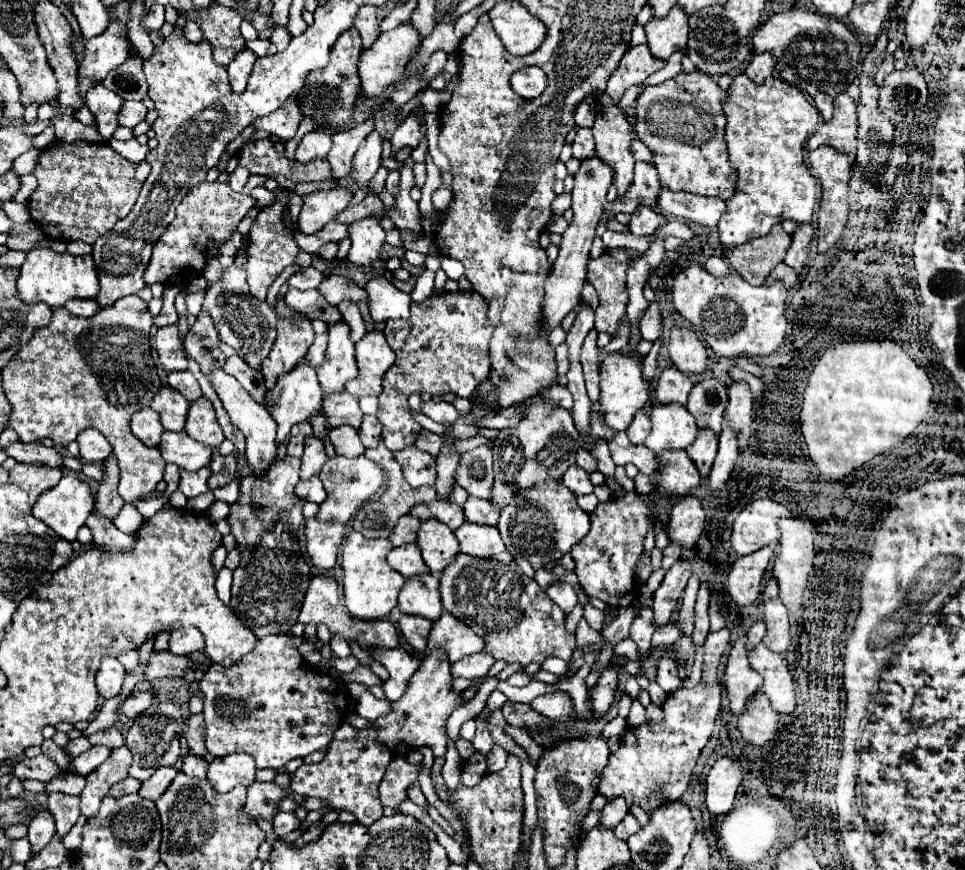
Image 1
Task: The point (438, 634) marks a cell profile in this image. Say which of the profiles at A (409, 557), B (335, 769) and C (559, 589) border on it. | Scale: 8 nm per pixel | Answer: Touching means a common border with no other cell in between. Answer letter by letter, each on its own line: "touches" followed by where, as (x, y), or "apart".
A: apart
B: touches (443, 651)
C: apart

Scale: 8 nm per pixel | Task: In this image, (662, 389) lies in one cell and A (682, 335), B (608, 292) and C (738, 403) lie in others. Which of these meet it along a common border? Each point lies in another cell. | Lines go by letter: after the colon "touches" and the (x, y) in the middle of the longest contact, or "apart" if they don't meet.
A: touches (681, 371)
B: apart
C: apart

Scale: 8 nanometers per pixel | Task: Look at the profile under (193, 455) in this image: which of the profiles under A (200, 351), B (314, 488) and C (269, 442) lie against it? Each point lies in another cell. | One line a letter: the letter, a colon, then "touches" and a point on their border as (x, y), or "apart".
A: apart
B: apart
C: apart

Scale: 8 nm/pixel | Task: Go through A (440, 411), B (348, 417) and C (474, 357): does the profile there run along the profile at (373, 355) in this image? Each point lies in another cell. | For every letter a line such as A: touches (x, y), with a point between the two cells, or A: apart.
A: apart
B: touches (351, 394)
C: touches (394, 361)

